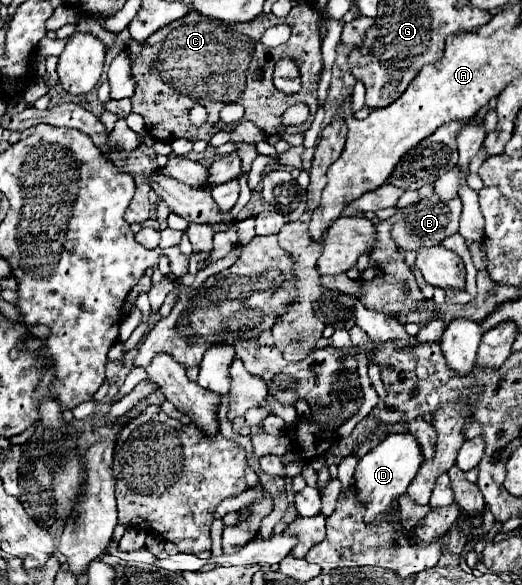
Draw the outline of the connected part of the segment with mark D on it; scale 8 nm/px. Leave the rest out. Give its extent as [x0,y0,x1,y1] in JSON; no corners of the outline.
[355,432,423,522]

